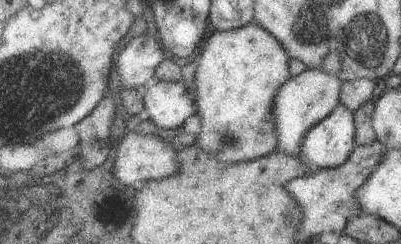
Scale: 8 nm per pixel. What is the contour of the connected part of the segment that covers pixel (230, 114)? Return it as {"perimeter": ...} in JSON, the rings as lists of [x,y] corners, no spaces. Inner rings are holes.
{"perimeter":[[[253,23],[228,31],[215,31],[207,40],[199,56],[196,70],[196,98],[201,117],[202,130],[196,135],[195,144],[225,163],[240,163],[257,160],[276,152],[279,136],[273,109],[281,87],[291,80],[290,54],[267,29]]]}

